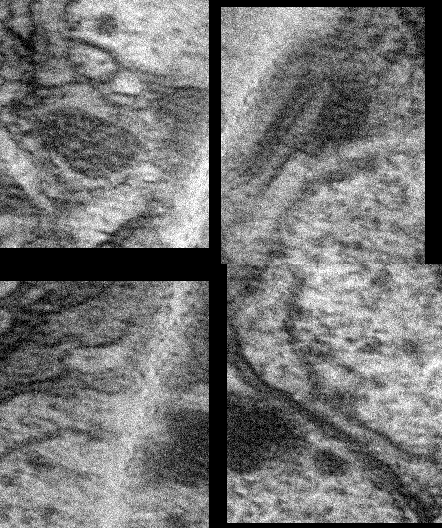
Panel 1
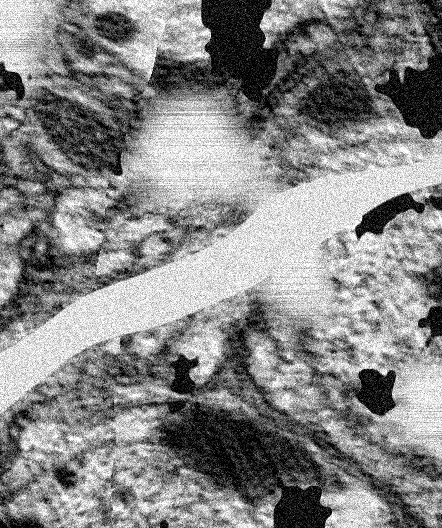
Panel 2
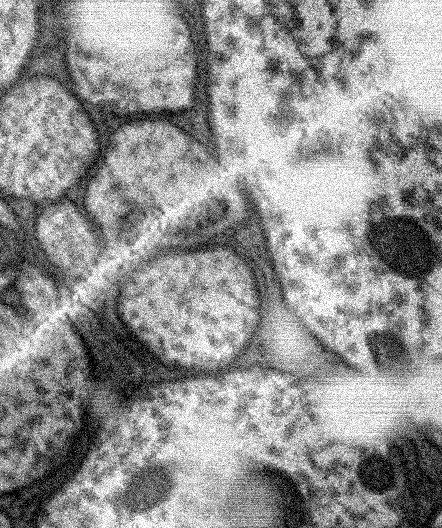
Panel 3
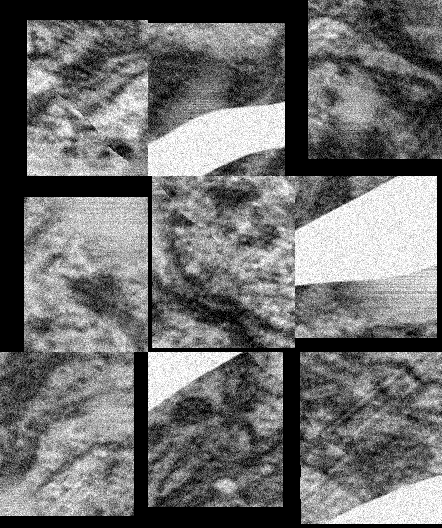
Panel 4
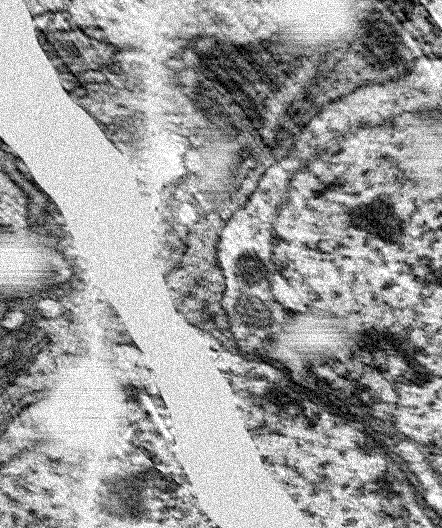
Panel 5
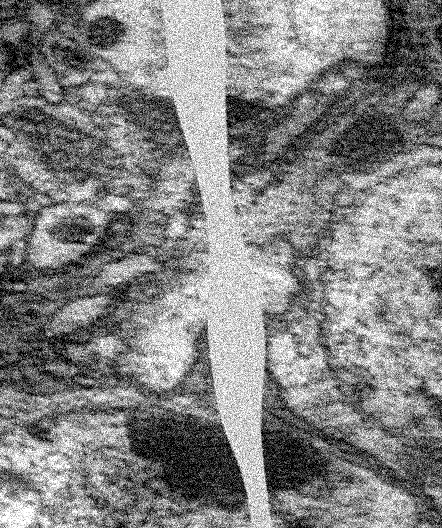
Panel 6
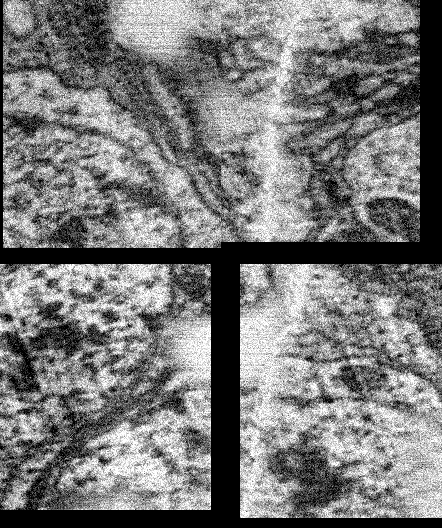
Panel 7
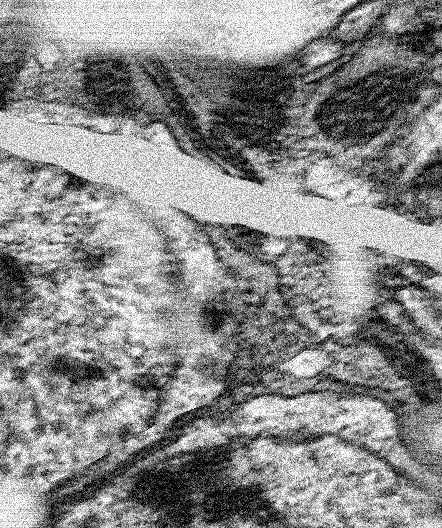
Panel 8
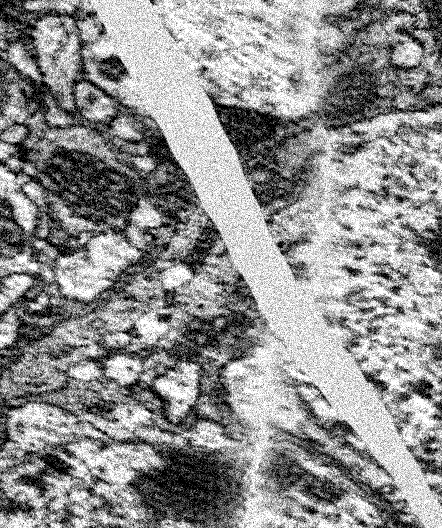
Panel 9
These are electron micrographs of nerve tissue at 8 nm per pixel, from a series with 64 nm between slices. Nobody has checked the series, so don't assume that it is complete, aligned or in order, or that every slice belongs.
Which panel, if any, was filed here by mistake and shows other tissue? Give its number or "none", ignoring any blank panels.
3

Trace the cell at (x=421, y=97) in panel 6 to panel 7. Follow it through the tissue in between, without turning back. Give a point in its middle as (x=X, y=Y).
(x=19, y=19)

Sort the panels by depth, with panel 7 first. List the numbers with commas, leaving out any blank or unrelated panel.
7, 5, 4, 8, 1, 9, 2, 6

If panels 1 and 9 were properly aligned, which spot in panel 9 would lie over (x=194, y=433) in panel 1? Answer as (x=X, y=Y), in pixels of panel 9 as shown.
(x=195, y=469)

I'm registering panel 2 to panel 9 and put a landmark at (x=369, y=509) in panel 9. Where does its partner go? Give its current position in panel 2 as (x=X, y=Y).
(x=378, y=500)

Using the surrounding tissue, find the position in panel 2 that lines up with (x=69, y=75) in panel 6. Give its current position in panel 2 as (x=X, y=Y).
(x=76, y=62)

